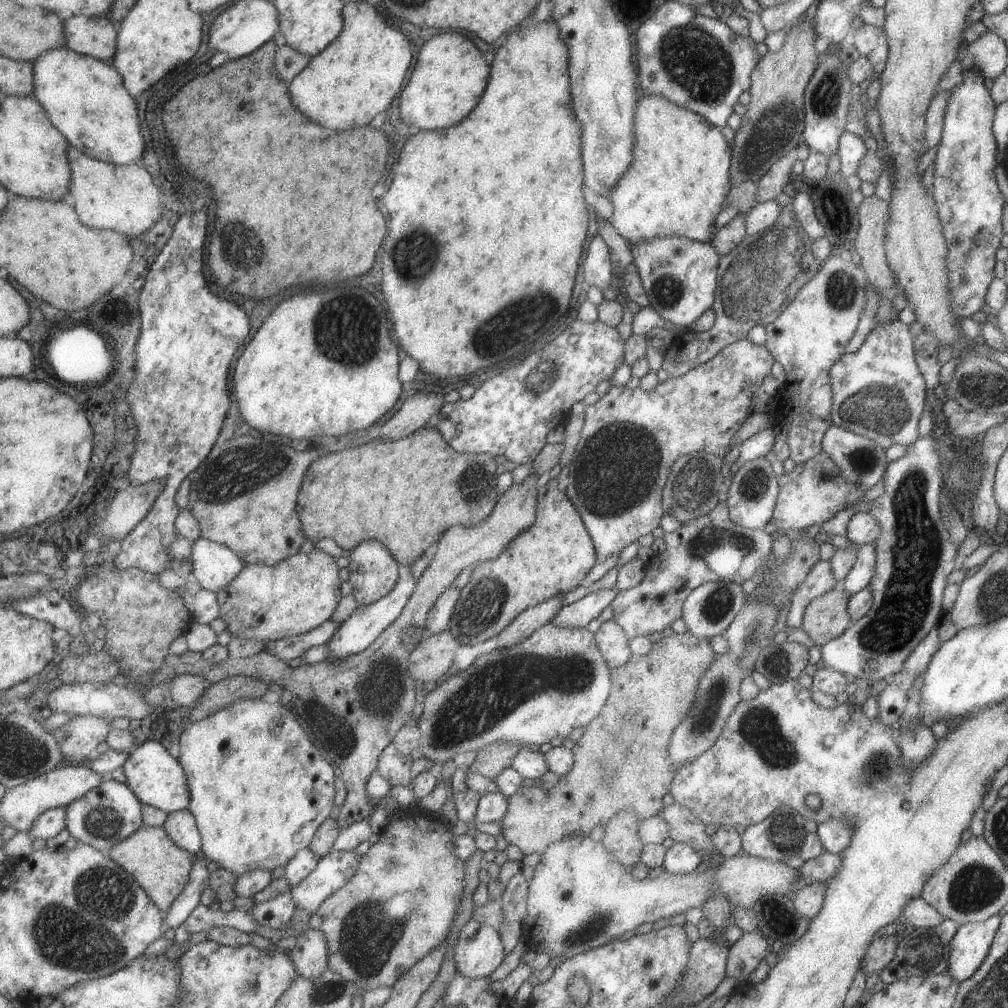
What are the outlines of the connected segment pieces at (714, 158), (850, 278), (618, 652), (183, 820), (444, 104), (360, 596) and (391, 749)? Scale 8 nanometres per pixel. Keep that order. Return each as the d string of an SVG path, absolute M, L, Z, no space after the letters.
M645 95L634 102L632 120L632 159L625 174L619 177L607 197L612 204L612 227L628 242L641 239L680 236L699 242L710 242L713 220L720 211L731 186L728 184L731 149L723 134L713 123L669 102L661 95Z
M829 256L821 263L818 271L797 290L794 297L787 303L779 316L767 323L764 347L769 351L774 362L781 365L786 374L786 382L771 397L771 404L778 398L776 413L771 417L771 427L777 425L778 420L787 420L786 443L790 450L789 458L797 463L805 462L822 450L822 436L831 424L830 408L832 405L832 392L830 389L829 369L838 359L843 348L857 328L857 323L865 304L867 278L863 268L855 266L852 262L844 261L840 257Z
M613 619L602 621L594 632L594 641L609 668L625 664L631 654L628 638Z
M189 809L175 811L169 814L164 827L170 837L187 852L195 854L202 850L202 832L198 820Z
M443 32L425 42L417 54L417 64L411 70L411 76L399 96L399 116L406 125L413 124L421 130L443 130L457 124L473 106L479 102L479 96L485 90L489 78L489 65L485 64L481 52L459 32Z
M360 542L348 560L348 582L358 605L383 598L395 586L398 564L380 542Z
M390 742L381 752L376 766L376 773L384 778L390 786L409 787L411 763L409 755L412 743Z

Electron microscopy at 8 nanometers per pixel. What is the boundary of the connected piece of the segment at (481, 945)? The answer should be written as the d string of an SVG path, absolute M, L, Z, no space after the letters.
M471 918L458 930L452 958L457 973L470 979L487 977L504 956L500 936L492 927Z

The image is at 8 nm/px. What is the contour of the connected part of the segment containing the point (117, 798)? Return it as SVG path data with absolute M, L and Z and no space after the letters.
M109 777L101 783L101 786L91 789L85 796L74 800L68 804L67 809L67 826L69 832L78 841L94 846L99 850L107 852L115 844L120 843L127 837L134 835L135 832L143 826L143 808L144 802L134 793L134 790L127 782L121 783Z

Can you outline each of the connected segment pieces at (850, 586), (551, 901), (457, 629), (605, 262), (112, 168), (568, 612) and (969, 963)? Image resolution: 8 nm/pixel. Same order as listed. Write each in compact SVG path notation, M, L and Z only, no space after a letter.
M873 544L860 545L856 559L840 585L849 596L859 592L870 583L876 563L876 552Z
M589 837L565 838L551 843L540 854L539 861L534 867L533 876L528 887L525 900L526 920L529 924L529 940L527 948L530 951L545 952L550 958L561 956L569 958L588 950L602 947L613 939L617 939L623 932L631 932L645 922L656 922L659 918L669 918L677 913L684 913L687 909L703 904L703 901L713 893L721 891L731 906L751 908L752 904L762 895L795 895L796 870L789 868L781 861L768 861L761 857L739 854L735 857L723 858L723 862L715 868L696 874L691 872L677 875L667 871L656 878L642 878L637 880L625 870L599 841L592 841Z
M557 479L538 488L534 524L513 537L494 559L481 562L460 589L447 630L461 645L479 644L499 634L522 610L557 595L565 595L579 584L597 563L591 537L579 513L557 489Z
M597 233L587 244L587 252L585 252L585 258L583 258L581 266L583 266L584 281L589 286L596 286L600 290L610 286L609 278L612 274L612 262L610 261L609 249L603 237Z
M69 146L71 168L75 172L71 180L71 194L75 196L75 208L87 226L113 228L125 236L139 236L151 230L163 216L163 192L153 182L147 168L137 163L116 165L87 156L78 148Z
M599 589L582 597L581 599L561 607L550 620L552 625L558 627L583 628L593 618L599 618L599 613L610 604L618 590Z
M997 914L983 922L958 926L949 943L946 972L955 982L968 979L983 962L1000 923Z

